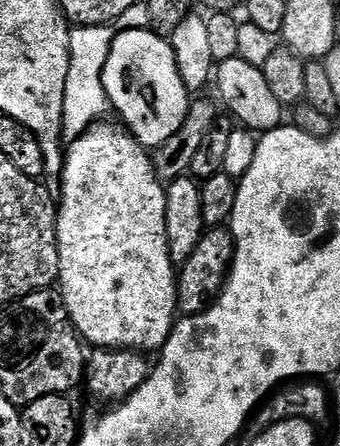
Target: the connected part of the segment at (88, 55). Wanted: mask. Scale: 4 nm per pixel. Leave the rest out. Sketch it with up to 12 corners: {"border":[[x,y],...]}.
{"border":[[115,25],[70,36],[63,141],[109,113],[103,72]]}

